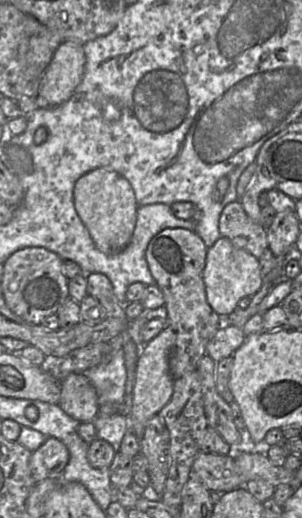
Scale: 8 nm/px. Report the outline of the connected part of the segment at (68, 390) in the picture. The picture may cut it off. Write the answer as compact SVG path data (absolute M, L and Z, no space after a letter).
M71 373L61 383L58 405L80 423L92 422L99 413L95 387L82 374Z

